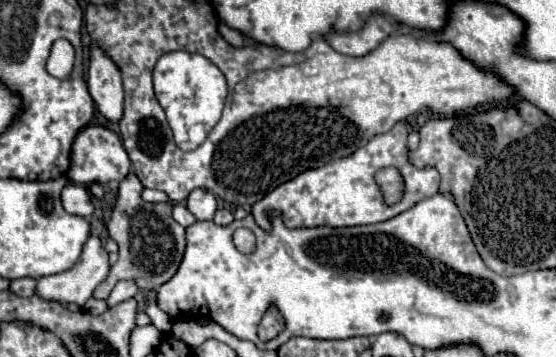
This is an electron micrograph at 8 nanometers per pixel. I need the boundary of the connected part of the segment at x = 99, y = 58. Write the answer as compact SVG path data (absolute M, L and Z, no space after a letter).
M97 44L89 50L89 72L87 72L89 94L95 100L99 112L113 122L123 116L123 84L117 64Z

